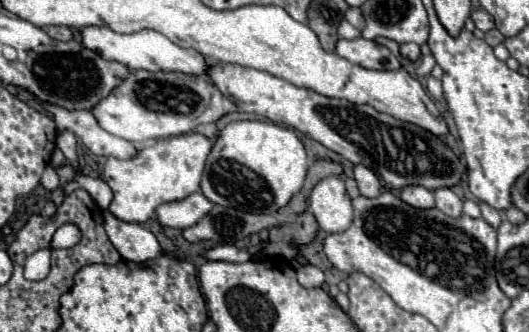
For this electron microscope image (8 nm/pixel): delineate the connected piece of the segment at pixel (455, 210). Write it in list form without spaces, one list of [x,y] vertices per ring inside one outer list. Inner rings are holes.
[[[442,187],[438,191],[434,191],[434,199],[436,199],[436,207],[450,215],[450,217],[460,217],[462,215],[462,199],[448,187]]]

